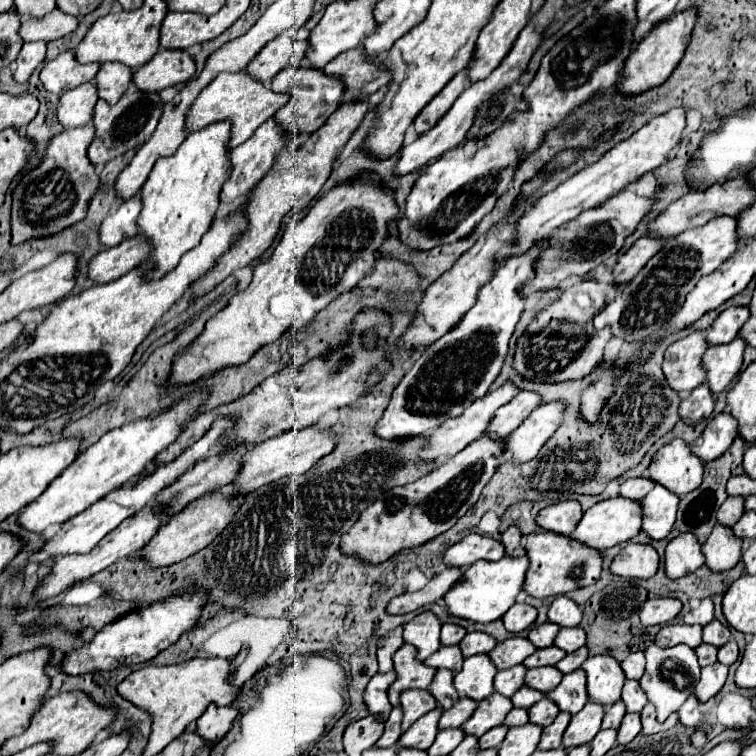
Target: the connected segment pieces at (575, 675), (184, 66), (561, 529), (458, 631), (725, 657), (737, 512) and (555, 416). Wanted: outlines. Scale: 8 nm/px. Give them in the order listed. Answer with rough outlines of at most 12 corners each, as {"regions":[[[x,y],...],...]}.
{"regions":[[[578,668],[546,694],[560,710],[576,714],[588,702],[586,676]],[[160,48],[132,80],[144,92],[188,82],[196,62]],[[562,500],[544,508],[536,522],[542,530],[572,534],[582,506]],[[446,622],[442,626],[444,646],[458,644],[466,634],[464,626]],[[726,642],[718,650],[718,662],[734,664],[738,660],[738,644]],[[728,496],[718,522],[734,526],[744,514],[744,496]],[[566,404],[538,406],[506,440],[514,462],[532,460]]]}

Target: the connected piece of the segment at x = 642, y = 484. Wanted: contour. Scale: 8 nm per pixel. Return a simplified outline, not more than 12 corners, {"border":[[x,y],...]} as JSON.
{"border":[[630,478],[620,486],[620,496],[642,500],[656,482]]}

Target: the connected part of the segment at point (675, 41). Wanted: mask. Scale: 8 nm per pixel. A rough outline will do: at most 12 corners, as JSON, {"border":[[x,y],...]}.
{"border":[[698,8],[674,12],[626,60],[618,92],[662,84],[682,60]]}

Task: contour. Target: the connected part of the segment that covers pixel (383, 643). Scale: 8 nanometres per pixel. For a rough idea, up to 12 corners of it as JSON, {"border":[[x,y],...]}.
{"border":[[398,626],[380,640],[380,672],[390,672],[394,652],[404,644]]}

